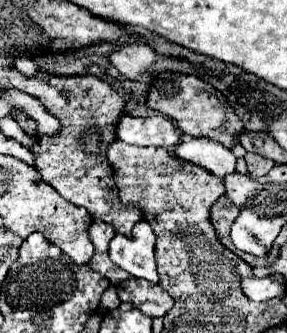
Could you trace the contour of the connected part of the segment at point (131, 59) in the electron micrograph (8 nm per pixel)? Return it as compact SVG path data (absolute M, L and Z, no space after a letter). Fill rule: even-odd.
M145 41L127 43L109 53L109 63L115 65L125 77L137 79L139 73L147 71L155 63L155 51Z

